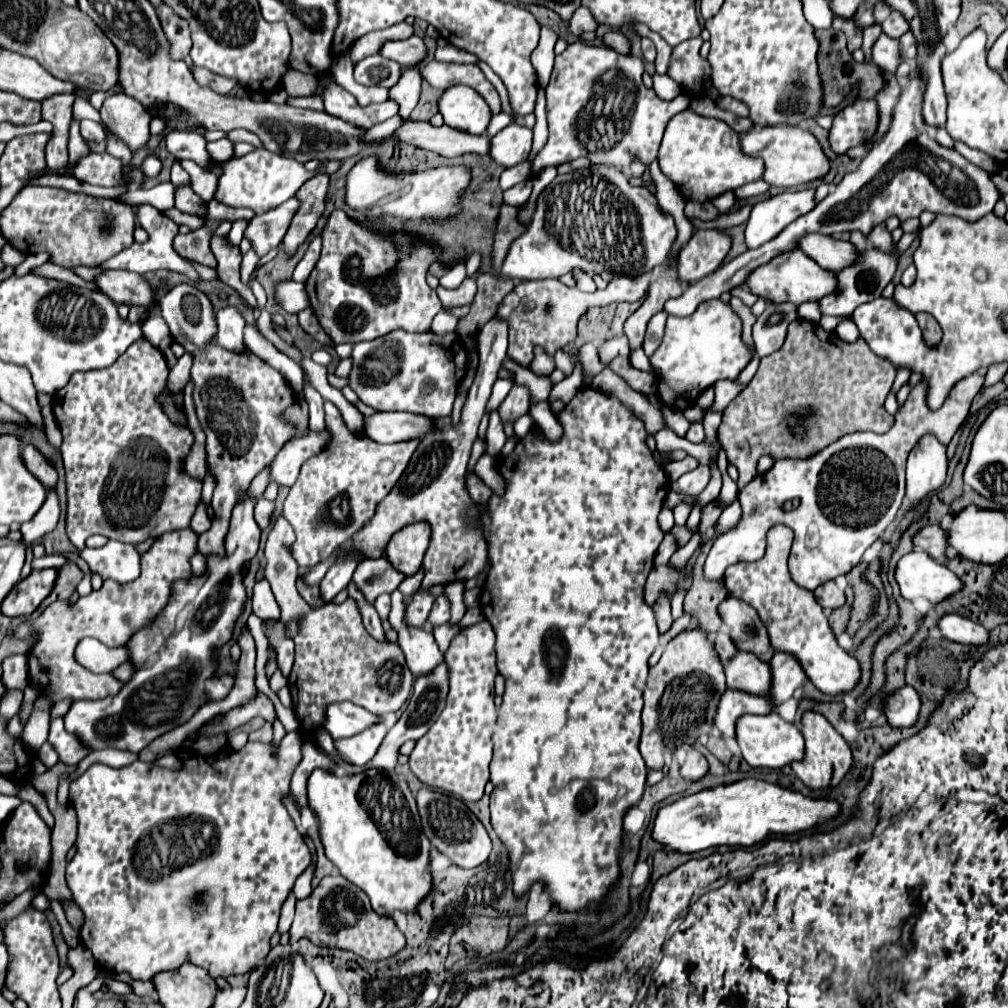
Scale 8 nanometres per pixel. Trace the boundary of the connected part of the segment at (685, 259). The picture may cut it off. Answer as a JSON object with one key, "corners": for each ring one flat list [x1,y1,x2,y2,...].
{"corners":[[699,229,679,251,679,279,697,283,705,275,719,269,731,249,731,237,717,229]]}

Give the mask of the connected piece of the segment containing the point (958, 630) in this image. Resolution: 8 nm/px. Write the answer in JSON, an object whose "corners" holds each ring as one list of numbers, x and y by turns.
{"corners":[[947,613,937,621,937,629,943,637,957,643,969,643,969,645,981,645,987,643,989,631,981,627,979,623,973,623,971,619,965,619,957,613]]}

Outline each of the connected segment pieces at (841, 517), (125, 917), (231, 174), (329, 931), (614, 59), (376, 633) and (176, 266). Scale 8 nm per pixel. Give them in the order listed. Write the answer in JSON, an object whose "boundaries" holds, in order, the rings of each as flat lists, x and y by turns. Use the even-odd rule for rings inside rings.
{"boundaries":[[[979,373,957,381,937,411,929,409,925,387,917,383,903,407,895,413,895,425,887,433,851,433,809,459,775,461,767,473,757,475,739,491,741,519,733,529,715,539,705,561,705,577,719,579,733,563,761,559,765,533,777,523,791,527,795,533,789,571,799,587,815,589,837,575,849,573,859,563,865,549,897,519,905,497,905,459,909,451,925,433,933,433,943,445,949,445,969,415,971,401,983,387,983,381,985,377],[789,499,799,499,799,507,785,513,781,505]],[[287,733,281,743,275,747,273,743,261,743,261,741,247,741,247,745,239,751,231,751,229,755,201,755,189,747,189,751,175,749,177,759,181,761,179,769,165,769,155,763,143,763,135,761,127,767,109,767,103,763,93,763,79,779,71,781,69,787,69,803,73,805,79,821,79,833,75,841,75,855,67,863,67,885,73,893,73,901,79,905,79,909,85,915,83,927,81,927,81,941,83,945,93,953,97,963,101,967,107,967,103,971,109,973,121,973,127,971,133,979,149,981,155,973,161,971,173,971,183,963,193,963,197,967,203,967,209,971,213,979,217,977,229,977,229,975,243,975,257,967,269,953,271,945,269,939,277,931,277,921,279,921,279,911,283,901,287,899,289,891,293,889,297,877,309,867,311,863,311,853,307,843,303,841,301,833,297,831,291,815,287,813,283,805,283,797,289,795,289,781,291,775,301,761,301,735,299,733],[163,825,177,825,177,839,173,841,173,847,177,843,187,843,185,851,179,851,179,861,177,853,171,857,171,847,167,859,161,855,163,849]],[[255,149,239,159,229,159,223,163,223,175,219,179,215,199,223,201,229,207,251,207,257,215,261,215,291,199,299,191,299,187,313,175,317,173,333,175,341,167,341,163,343,161,321,161,315,171,307,171,295,159,273,155,271,151,265,149]],[[341,875,321,879,317,889,307,899,297,901,295,921,291,925,291,943,301,937,311,939,311,943,319,947,349,949,367,961,387,959,405,947,405,937,397,929,395,921,391,917,377,915,369,903,369,897]],[[581,39,569,43,569,47,555,57,555,67,551,75,551,83,547,87,547,123,549,123,549,141,541,149,541,153,533,161,533,173,543,167,557,167,577,157,587,157,593,163,615,165,619,169,627,169,633,157,641,159,649,165,659,151,661,137,669,119,689,107,691,97,679,95,673,101,661,101,653,89,647,89,641,81,643,61,633,55,619,55,605,45,589,45]],[[353,581,347,585,347,593,349,593,351,599,355,599,357,609,361,611,361,619,363,619,363,625,365,625,367,633,371,637,375,637,377,641,385,641,383,627,381,627,381,619,379,619,375,607,365,599,365,595,361,595,361,591,357,591,357,587,353,587]],[[147,203,137,209,137,219,139,219,141,227,147,231,149,239,147,239,145,243,139,243,137,247,129,247,129,249,125,249,125,251,121,251,121,253,115,255,111,261,101,263,99,269,125,269,125,271,133,271,133,273,139,273,139,275,145,275,145,273,157,271,157,269,169,269,169,271,183,273,183,275,187,275,189,279,195,279,195,281,197,281,197,279,199,279,197,271,173,251,173,237,177,235,179,225,169,219,169,217,161,215,161,211,157,211,153,205,147,205]]]}

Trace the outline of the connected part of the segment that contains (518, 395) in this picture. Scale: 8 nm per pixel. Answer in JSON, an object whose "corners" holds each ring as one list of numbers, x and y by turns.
{"corners":[[513,385,507,399,499,407,499,415,503,421,515,421,517,417,521,417,529,411,529,405,531,405,529,389,523,385]]}

